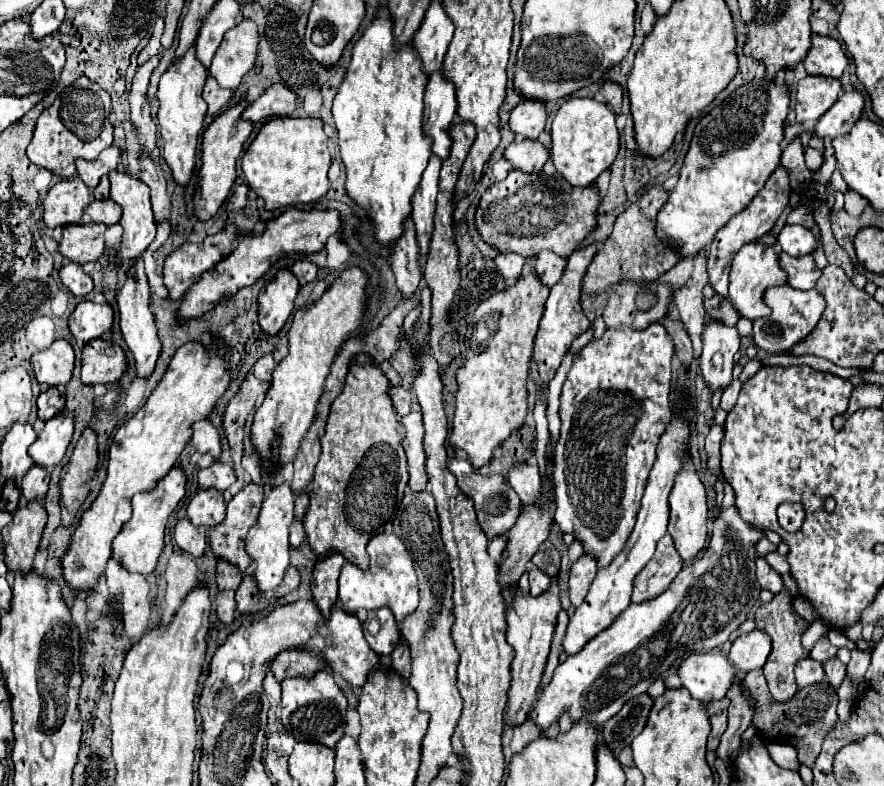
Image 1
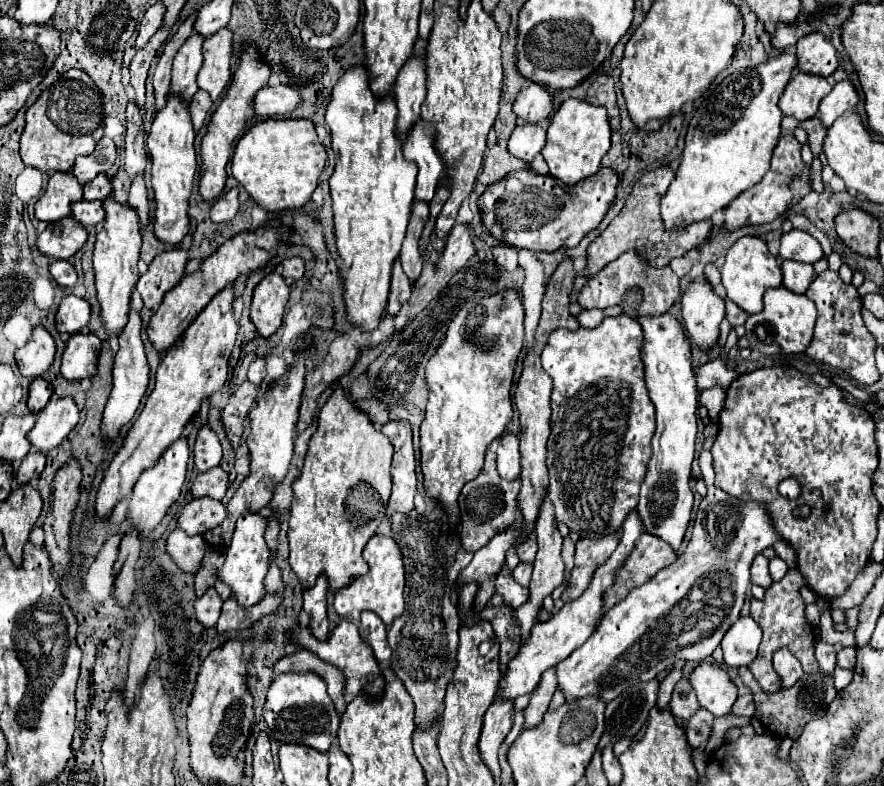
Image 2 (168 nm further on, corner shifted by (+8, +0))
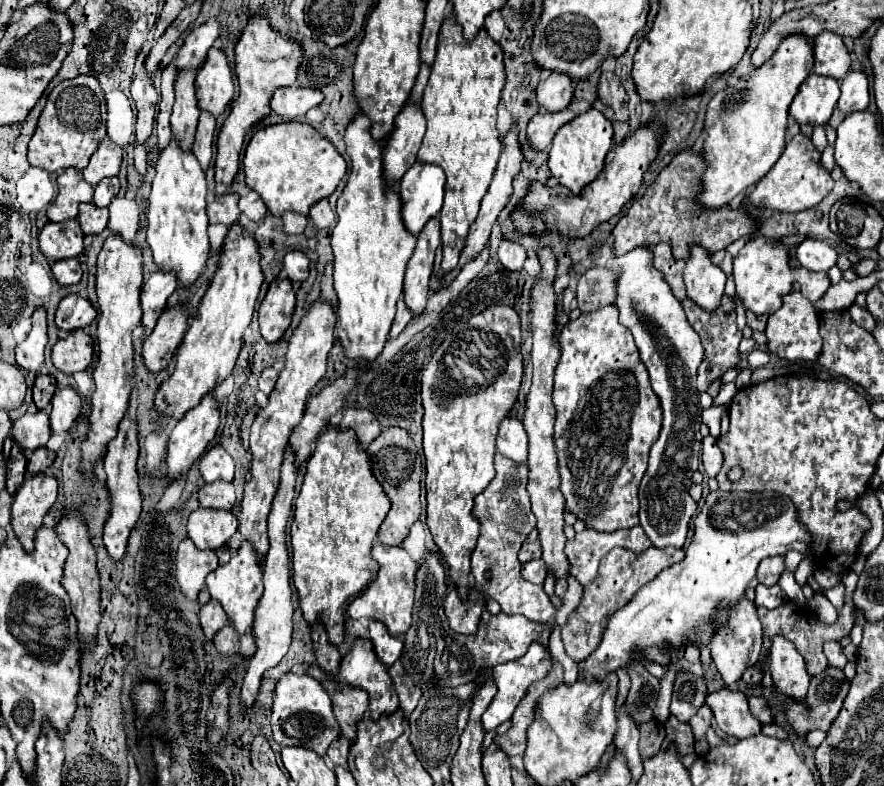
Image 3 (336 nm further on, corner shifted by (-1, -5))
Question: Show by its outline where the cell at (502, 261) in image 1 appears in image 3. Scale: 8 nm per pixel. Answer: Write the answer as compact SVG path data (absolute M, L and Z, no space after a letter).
M502 240L498 248L498 258L506 270L522 270L522 264L526 260L526 250L512 240Z

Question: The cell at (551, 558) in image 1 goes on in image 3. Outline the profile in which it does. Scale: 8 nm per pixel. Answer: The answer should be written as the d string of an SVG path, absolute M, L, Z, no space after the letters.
M524 542L520 552L518 552L518 560L524 564L524 562L530 562L530 560L538 560L542 556L542 548L540 548L540 542Z

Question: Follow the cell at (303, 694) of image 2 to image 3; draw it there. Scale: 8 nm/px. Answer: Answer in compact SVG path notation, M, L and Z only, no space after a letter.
M286 672L276 684L270 726L274 742L282 748L302 746L314 750L320 756L326 756L326 750L332 744L332 740L340 736L340 726L334 718L328 692L312 676L296 676L292 672Z

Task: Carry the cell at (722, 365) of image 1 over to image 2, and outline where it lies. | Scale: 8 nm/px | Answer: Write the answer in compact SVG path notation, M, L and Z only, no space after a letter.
M707 281L691 283L683 299L683 321L689 339L701 349L709 351L717 345L721 335L721 321L725 315L725 303L717 297Z

